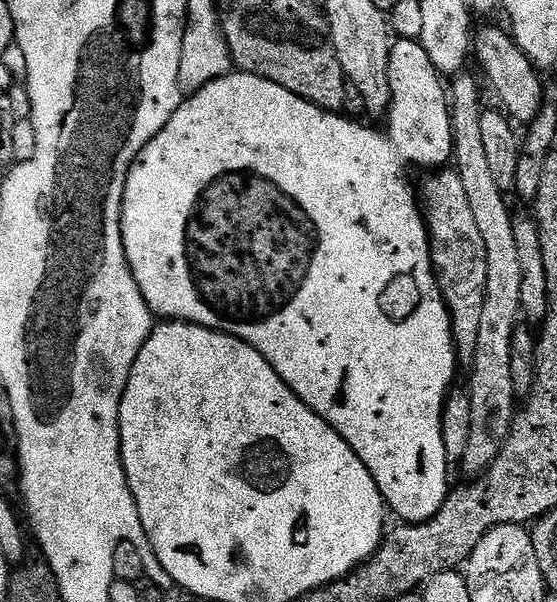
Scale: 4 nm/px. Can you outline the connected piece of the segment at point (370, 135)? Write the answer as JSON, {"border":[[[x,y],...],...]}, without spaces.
{"border":[[[399,38],[391,46],[390,95],[392,96],[392,100],[394,99],[394,104],[390,107],[392,113],[390,115],[390,124],[386,127],[385,135],[384,132],[377,131],[374,127],[365,127],[362,123],[353,123],[352,120],[345,119],[345,114],[323,111],[315,103],[310,103],[307,99],[301,99],[296,93],[284,89],[284,85],[276,85],[259,75],[231,73],[220,77],[216,81],[212,81],[208,85],[204,85],[204,89],[200,89],[193,92],[189,97],[183,98],[182,104],[176,109],[176,113],[172,113],[168,125],[164,125],[164,129],[160,129],[160,133],[156,133],[156,137],[152,137],[152,141],[142,151],[141,155],[138,156],[138,162],[130,170],[130,176],[124,189],[124,205],[122,206],[122,240],[124,241],[124,249],[126,250],[126,264],[130,266],[132,273],[136,277],[136,285],[140,289],[144,301],[159,320],[194,323],[197,327],[207,327],[213,331],[223,331],[225,335],[231,335],[248,345],[252,345],[252,349],[256,349],[256,353],[260,353],[266,358],[268,365],[272,365],[272,369],[276,369],[276,373],[280,373],[280,377],[297,393],[300,401],[304,401],[304,405],[312,408],[321,419],[332,424],[346,438],[350,448],[360,457],[360,461],[364,461],[364,465],[372,473],[372,477],[376,481],[378,491],[382,495],[385,506],[389,510],[391,507],[402,518],[399,520],[413,525],[415,523],[429,523],[430,518],[437,515],[446,504],[446,496],[448,494],[446,472],[448,472],[448,466],[445,459],[444,437],[441,435],[442,412],[446,404],[448,392],[452,387],[450,382],[454,379],[454,366],[458,363],[457,357],[454,356],[456,344],[450,321],[450,310],[446,308],[446,303],[442,299],[442,290],[438,288],[438,277],[434,273],[434,264],[430,262],[430,232],[428,230],[428,224],[424,218],[424,211],[420,206],[419,200],[418,203],[414,200],[414,191],[410,188],[409,177],[406,176],[406,159],[411,159],[418,167],[434,167],[433,169],[438,169],[443,165],[449,164],[454,153],[454,134],[452,133],[452,125],[450,124],[448,91],[444,86],[443,76],[432,65],[428,53],[422,48],[422,44],[418,39]]]}

